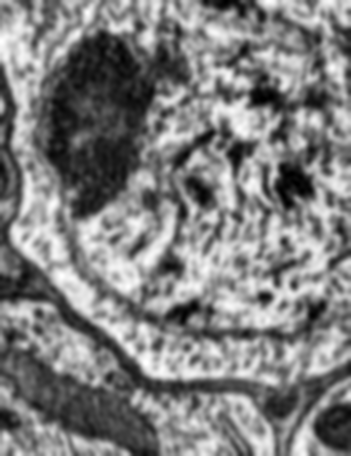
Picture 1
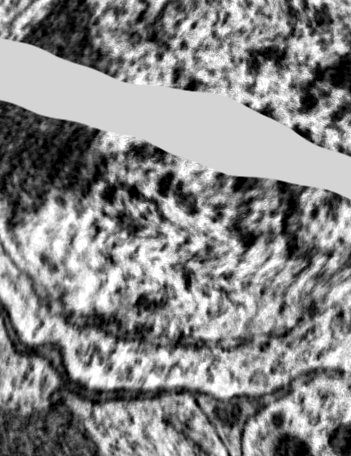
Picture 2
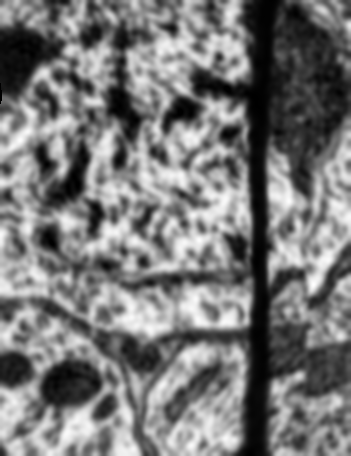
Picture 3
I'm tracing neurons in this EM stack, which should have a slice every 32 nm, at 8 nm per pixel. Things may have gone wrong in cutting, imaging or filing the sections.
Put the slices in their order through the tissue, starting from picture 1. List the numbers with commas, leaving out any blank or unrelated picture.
1, 3, 2

